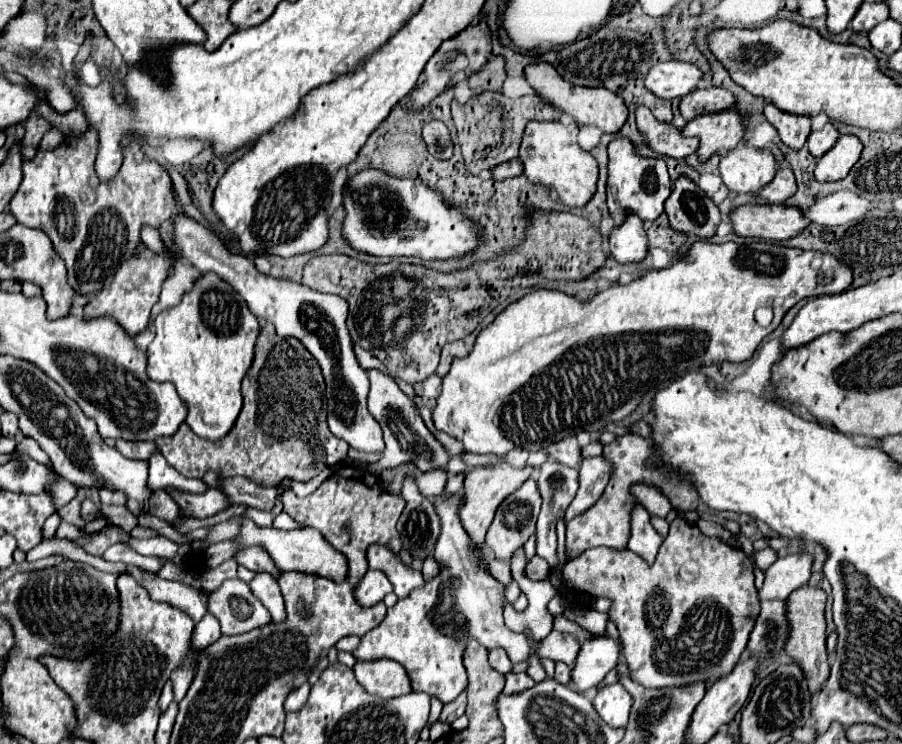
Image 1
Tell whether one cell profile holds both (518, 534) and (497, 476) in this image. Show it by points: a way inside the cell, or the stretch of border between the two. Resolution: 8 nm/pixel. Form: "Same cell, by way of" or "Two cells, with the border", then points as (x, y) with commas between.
Two cells, with the border (488, 531), (500, 504), (503, 504), (503, 501), (509, 495), (512, 495), (512, 492), (521, 488), (522, 484), (525, 484), (525, 481), (528, 479)

